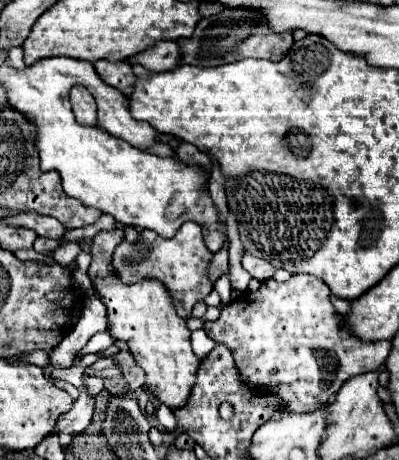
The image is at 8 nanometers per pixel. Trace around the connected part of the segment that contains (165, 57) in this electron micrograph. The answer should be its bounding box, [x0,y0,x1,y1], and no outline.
[130,40,182,70]

